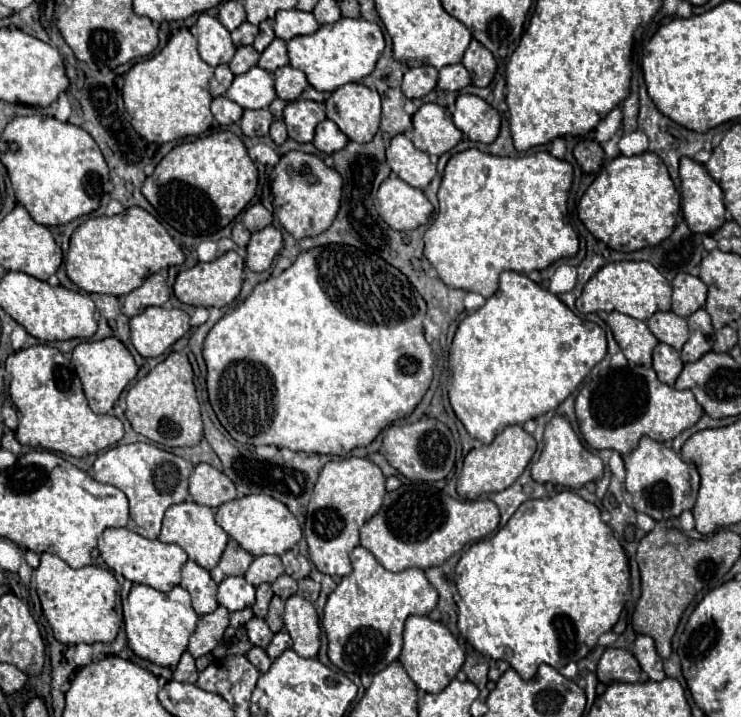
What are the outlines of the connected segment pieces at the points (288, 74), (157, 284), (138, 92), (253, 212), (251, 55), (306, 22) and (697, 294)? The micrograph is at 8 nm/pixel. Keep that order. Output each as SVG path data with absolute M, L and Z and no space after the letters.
M290 65L276 69L274 79L276 79L276 93L284 101L294 101L308 87L306 75L300 69L294 69Z
M160 273L150 275L142 287L134 289L132 293L128 293L124 297L124 305L122 305L122 313L126 317L134 317L138 315L142 309L152 307L152 305L164 305L171 296L171 289L166 283L166 279Z
M181 27L171 35L162 51L150 59L138 61L126 75L122 97L132 127L150 143L202 135L212 124L212 95L208 83L213 75L214 67L200 59L196 37L186 27Z
M256 203L242 213L242 223L246 225L246 229L250 233L254 233L254 231L260 231L272 223L272 213L262 203Z
M238 47L234 59L230 61L230 69L234 75L246 73L250 67L254 67L260 59L260 53L254 47Z
M298 9L278 11L274 17L274 33L284 41L290 41L292 37L298 37L298 35L310 35L318 31L318 27L320 25L312 13L304 13Z
M678 273L674 283L674 295L672 295L672 311L680 317L688 317L706 303L708 287L694 275Z

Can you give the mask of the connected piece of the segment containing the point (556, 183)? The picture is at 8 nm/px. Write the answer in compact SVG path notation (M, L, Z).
M472 147L452 155L438 191L438 217L424 233L424 257L432 263L448 287L474 291L484 297L494 295L502 271L530 273L534 269L546 269L558 259L574 257L578 253L578 235L567 219L567 200L572 180L572 165L552 157L548 151L501 157Z

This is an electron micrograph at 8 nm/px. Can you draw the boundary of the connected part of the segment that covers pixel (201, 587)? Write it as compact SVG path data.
M188 561L182 567L182 581L180 585L190 593L192 607L198 615L206 615L218 607L216 589L218 585L212 581L210 573L194 561Z

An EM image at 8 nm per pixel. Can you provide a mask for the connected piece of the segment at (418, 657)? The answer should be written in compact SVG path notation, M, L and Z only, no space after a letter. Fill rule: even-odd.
M412 615L404 623L404 649L400 653L400 661L416 683L416 687L424 693L438 693L442 691L460 671L464 663L464 649L458 645L454 635L448 631L446 625L440 621L432 621L426 615Z

